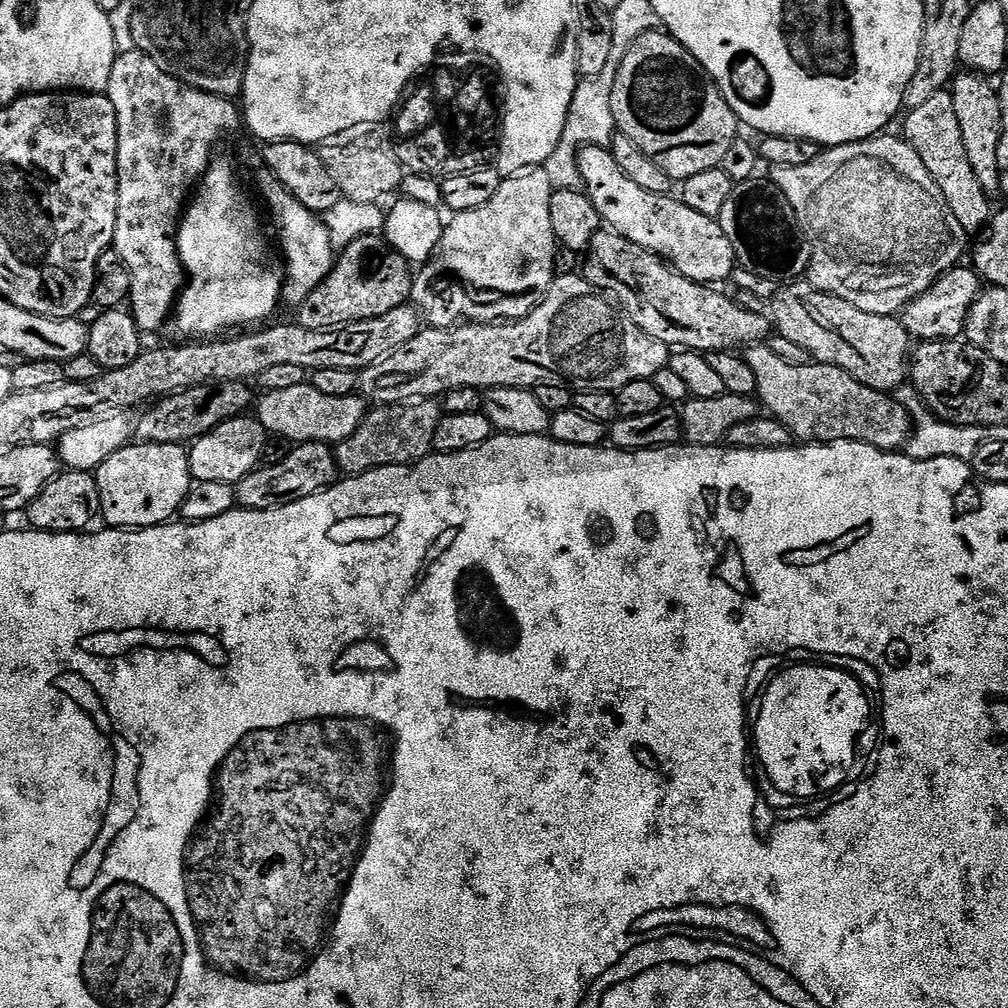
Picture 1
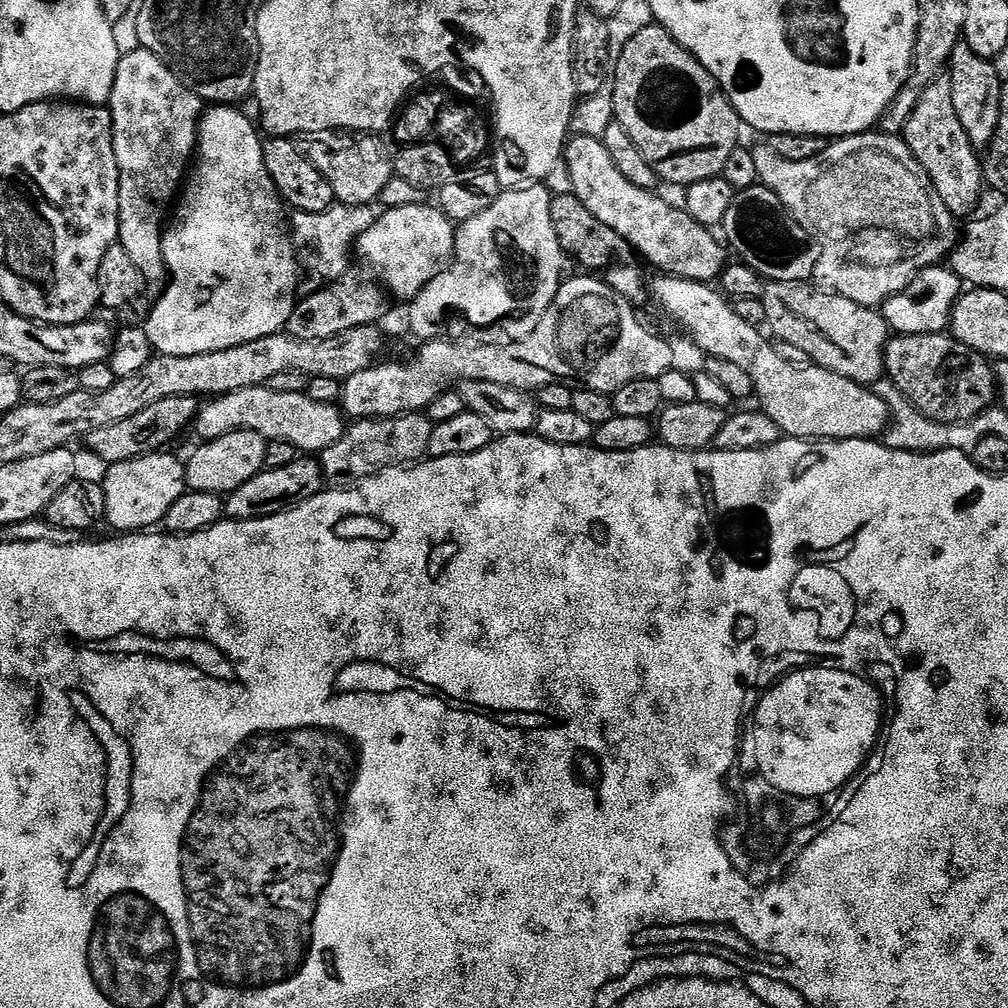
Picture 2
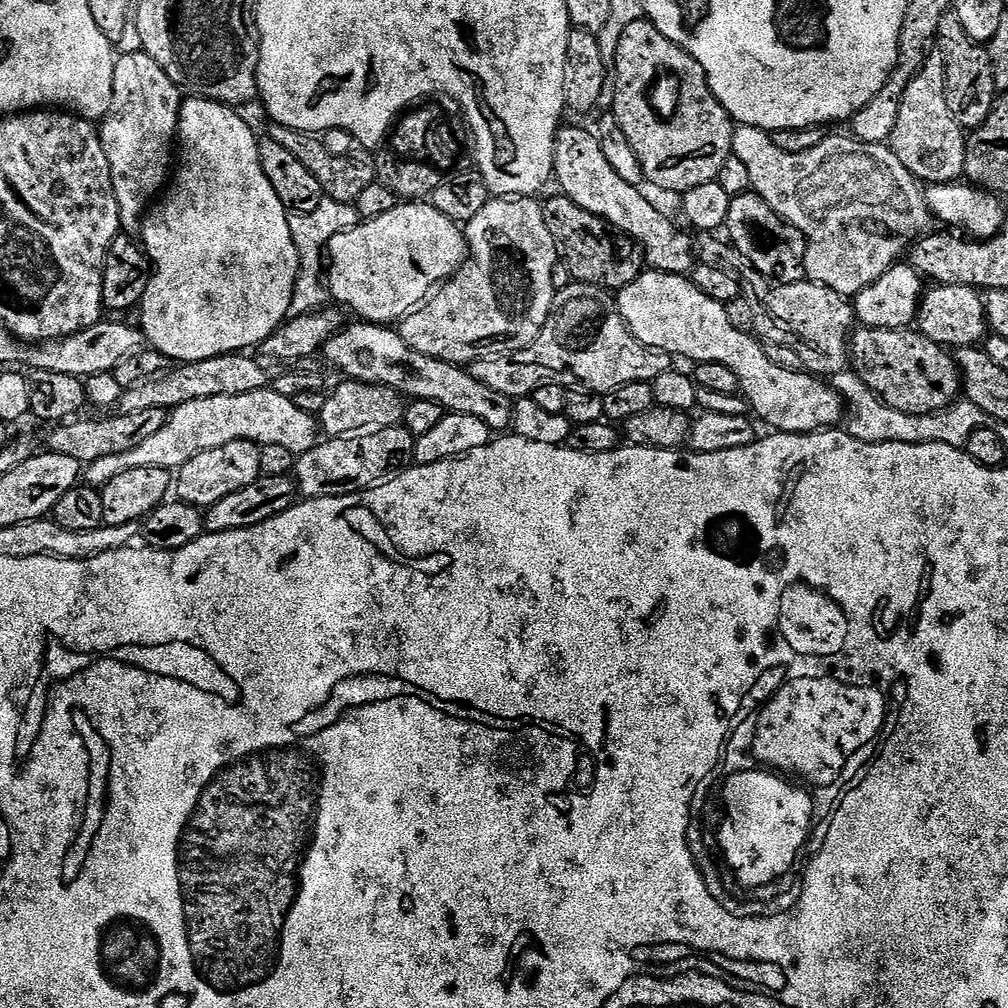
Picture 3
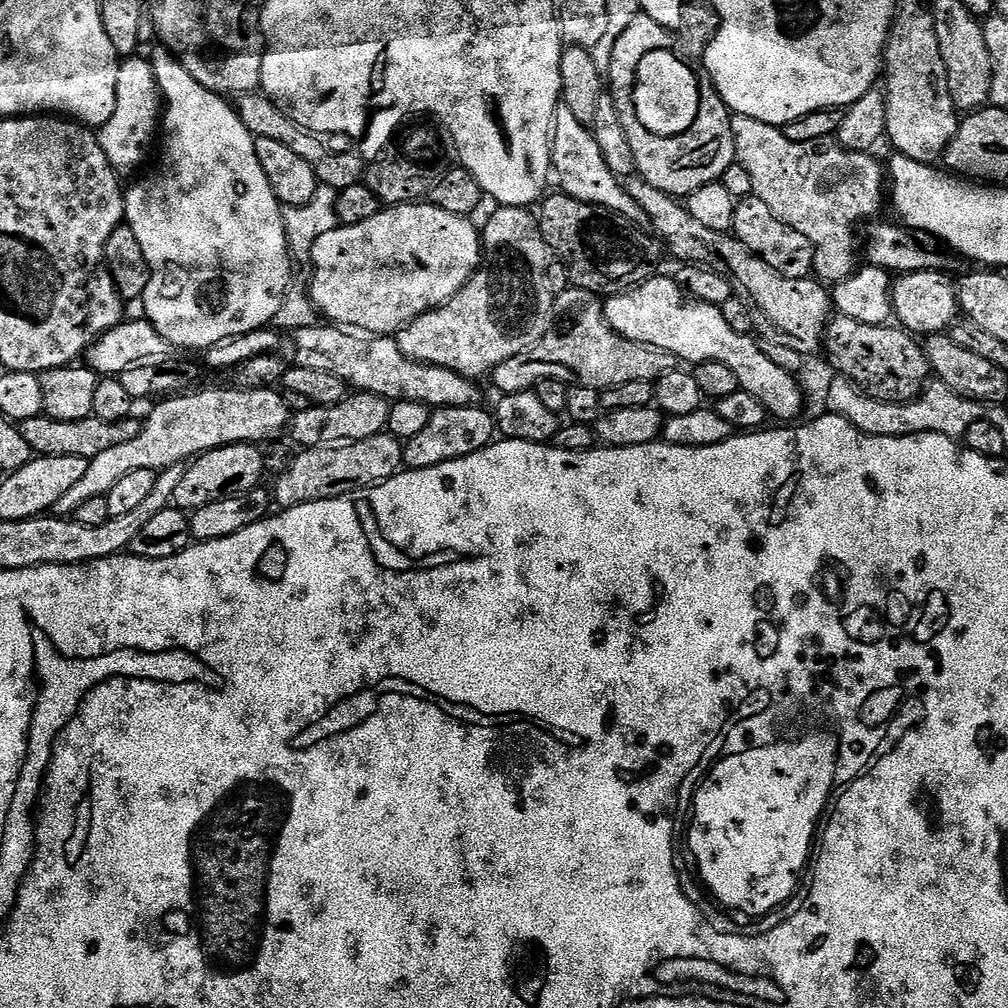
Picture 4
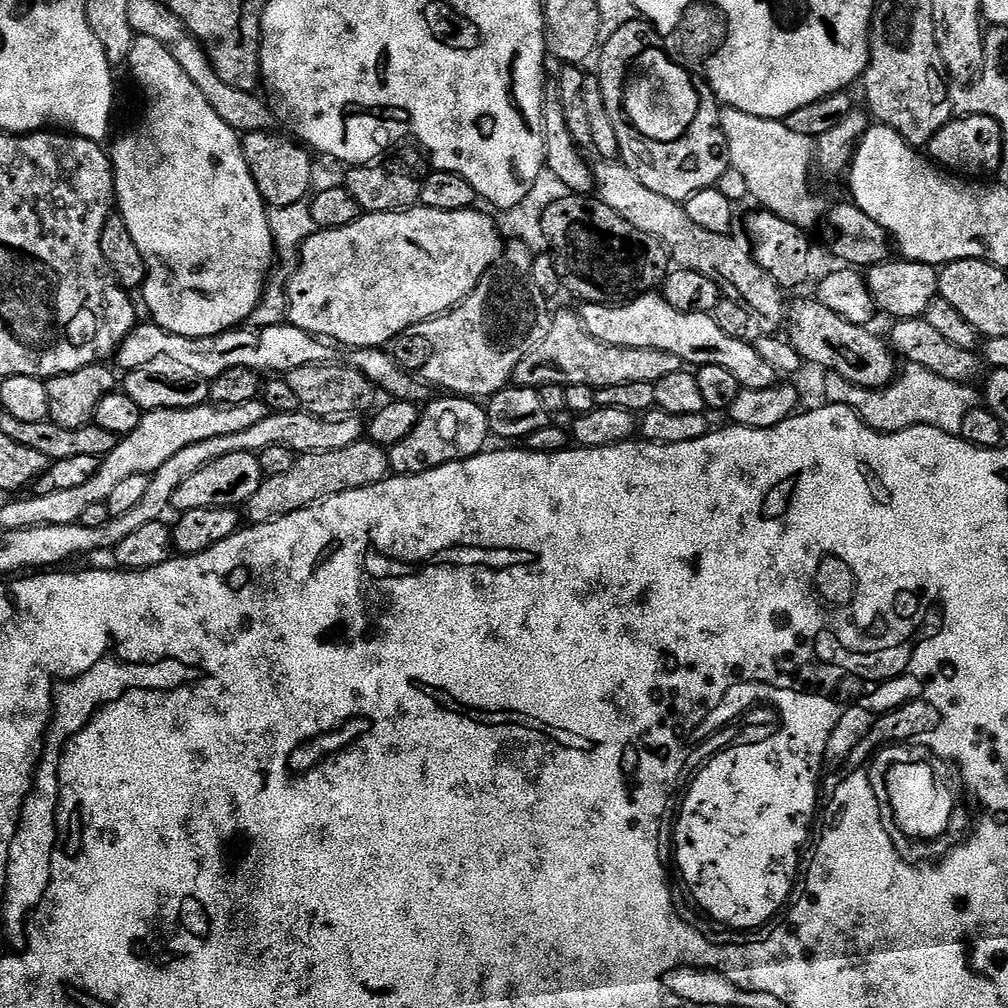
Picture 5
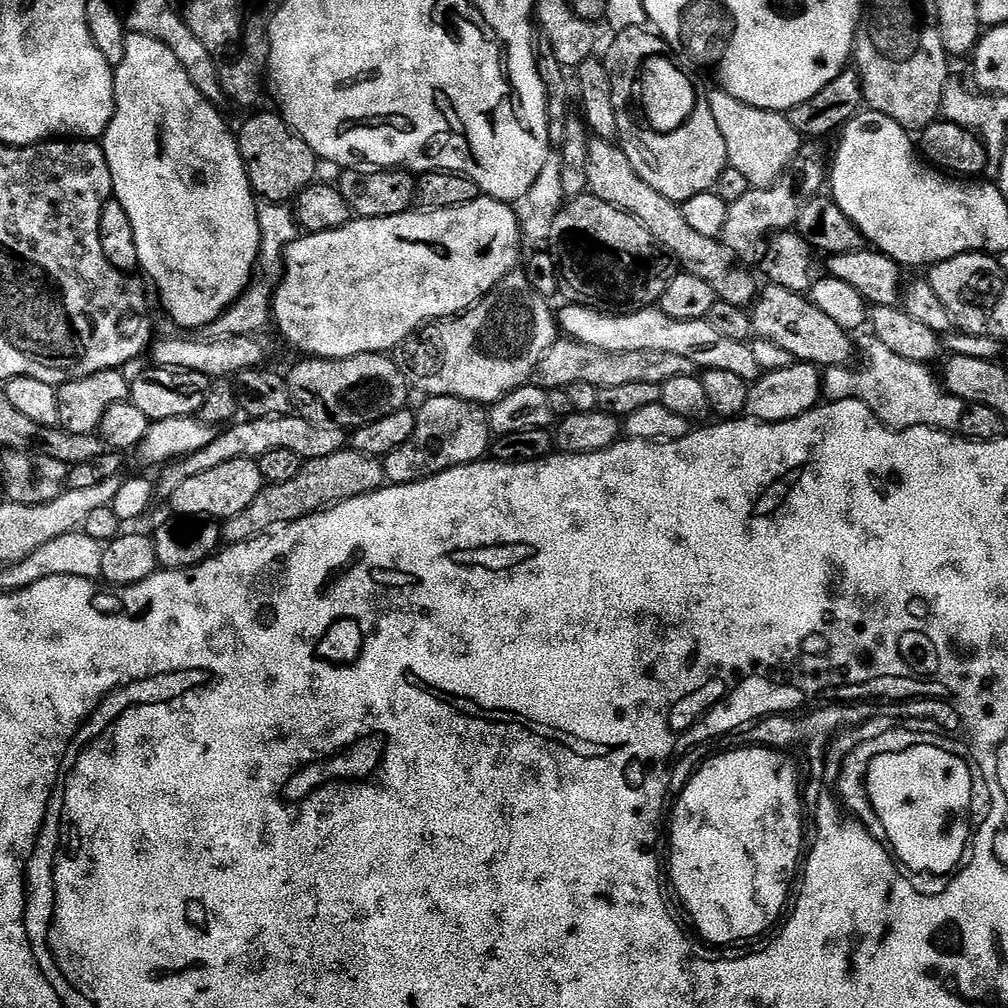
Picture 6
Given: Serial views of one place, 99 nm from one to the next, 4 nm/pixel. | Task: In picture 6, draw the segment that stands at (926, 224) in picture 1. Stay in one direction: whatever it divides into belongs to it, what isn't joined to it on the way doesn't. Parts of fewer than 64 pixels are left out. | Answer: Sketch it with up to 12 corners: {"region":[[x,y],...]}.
{"region":[[709,91],[730,167],[767,188],[800,155],[785,113]]}

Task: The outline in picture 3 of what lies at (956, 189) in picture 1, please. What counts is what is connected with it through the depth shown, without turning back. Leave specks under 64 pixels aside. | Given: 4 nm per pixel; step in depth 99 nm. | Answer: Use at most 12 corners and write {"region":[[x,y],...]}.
{"region":[[944,56],[906,86],[892,153],[925,185],[964,176]]}

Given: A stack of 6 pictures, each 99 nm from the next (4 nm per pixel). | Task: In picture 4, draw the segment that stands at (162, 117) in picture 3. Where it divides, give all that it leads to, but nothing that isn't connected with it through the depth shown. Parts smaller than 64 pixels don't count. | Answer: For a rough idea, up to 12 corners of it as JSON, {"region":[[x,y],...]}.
{"region":[[147,59],[120,64],[116,105],[98,130],[118,174],[144,164],[162,128]]}

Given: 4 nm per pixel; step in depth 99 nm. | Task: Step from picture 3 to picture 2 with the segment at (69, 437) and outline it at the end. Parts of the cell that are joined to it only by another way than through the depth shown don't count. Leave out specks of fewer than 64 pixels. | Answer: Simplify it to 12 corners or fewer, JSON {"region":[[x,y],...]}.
{"region":[[195,396],[154,406],[88,433],[105,465],[167,449],[196,423]]}

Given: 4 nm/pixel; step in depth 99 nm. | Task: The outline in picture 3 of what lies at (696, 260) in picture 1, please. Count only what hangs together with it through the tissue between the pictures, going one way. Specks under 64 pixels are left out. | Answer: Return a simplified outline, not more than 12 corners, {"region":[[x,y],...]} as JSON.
{"region":[[556,133],[554,180],[631,236],[649,269],[691,273],[694,240],[606,162],[599,135]]}

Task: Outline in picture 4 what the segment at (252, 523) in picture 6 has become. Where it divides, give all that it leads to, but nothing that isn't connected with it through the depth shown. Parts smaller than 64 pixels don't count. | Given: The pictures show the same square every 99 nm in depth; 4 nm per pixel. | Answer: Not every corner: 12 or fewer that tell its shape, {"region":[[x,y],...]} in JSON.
{"region":[[387,430],[293,455],[281,509],[381,484],[404,467]]}

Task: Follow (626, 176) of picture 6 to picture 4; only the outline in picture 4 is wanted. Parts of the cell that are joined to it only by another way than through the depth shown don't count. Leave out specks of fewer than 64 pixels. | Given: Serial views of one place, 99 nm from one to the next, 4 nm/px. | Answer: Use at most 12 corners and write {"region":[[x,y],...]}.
{"region":[[629,179],[663,247],[748,291],[763,339],[806,358],[834,312],[819,279],[795,280],[701,226],[677,197]]}

